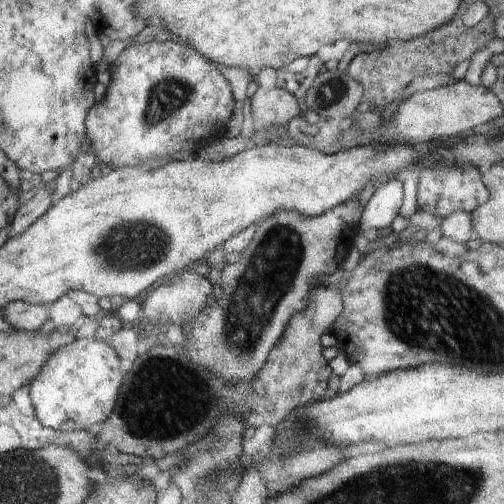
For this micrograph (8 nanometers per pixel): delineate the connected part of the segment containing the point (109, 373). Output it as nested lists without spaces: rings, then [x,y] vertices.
[[[74,339],[68,341],[66,344],[62,344],[60,346],[60,350],[55,352],[54,355],[51,356],[49,362],[41,369],[39,372],[39,376],[28,386],[29,395],[31,396],[32,402],[34,403],[34,410],[36,411],[37,419],[41,422],[45,427],[50,427],[54,430],[59,431],[70,431],[72,430],[96,430],[100,425],[102,425],[105,421],[111,418],[113,413],[115,412],[115,408],[117,406],[117,401],[120,399],[120,392],[122,388],[122,384],[124,384],[124,377],[122,373],[120,373],[120,356],[112,348],[106,341],[98,340],[98,339]]]

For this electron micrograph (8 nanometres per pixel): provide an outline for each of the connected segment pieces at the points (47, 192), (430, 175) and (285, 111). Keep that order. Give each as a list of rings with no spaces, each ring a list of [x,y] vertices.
[[[40,184],[34,188],[34,198],[23,204],[16,212],[14,220],[9,227],[9,236],[12,238],[21,235],[25,229],[30,228],[32,223],[35,223],[44,213],[51,207],[51,196],[53,194],[53,185],[43,186]]]
[[[427,165],[420,169],[419,182],[416,193],[416,208],[420,212],[430,212],[443,220],[453,212],[475,211],[487,200],[489,192],[483,183],[481,173],[483,169],[469,165],[458,167],[450,165]]]
[[[259,86],[251,98],[252,128],[259,133],[272,127],[286,127],[300,114],[297,98],[287,90],[278,87],[270,90]]]

